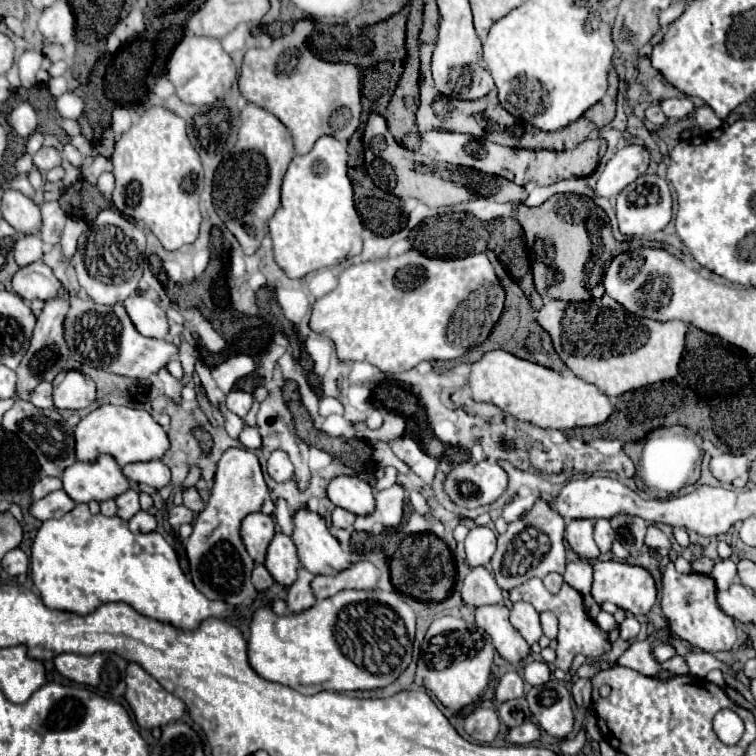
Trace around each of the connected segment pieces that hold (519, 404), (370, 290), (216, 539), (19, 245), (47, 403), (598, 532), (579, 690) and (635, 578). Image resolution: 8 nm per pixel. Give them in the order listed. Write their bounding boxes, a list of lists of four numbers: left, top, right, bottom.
[[469,350,615,430],[309,248,505,372],[185,448,269,608],[15,234,43,266],[29,382,55,410],[595,520,615,554],[573,680,591,708],[591,560,657,616]]

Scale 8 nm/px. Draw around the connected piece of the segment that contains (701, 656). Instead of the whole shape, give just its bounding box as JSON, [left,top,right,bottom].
[685,650,737,678]

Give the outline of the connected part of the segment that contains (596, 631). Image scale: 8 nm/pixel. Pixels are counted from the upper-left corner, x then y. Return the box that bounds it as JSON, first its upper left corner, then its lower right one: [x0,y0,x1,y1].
[509,578,611,670]

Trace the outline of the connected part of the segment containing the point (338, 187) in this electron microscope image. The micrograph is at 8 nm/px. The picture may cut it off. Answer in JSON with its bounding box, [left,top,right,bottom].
[269,136,363,278]

